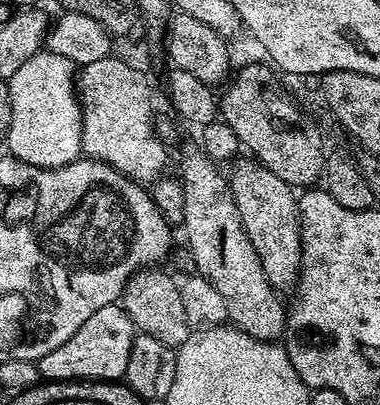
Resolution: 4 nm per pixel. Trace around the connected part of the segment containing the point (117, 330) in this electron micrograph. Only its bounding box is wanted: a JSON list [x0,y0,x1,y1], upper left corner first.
[37,304,135,381]

